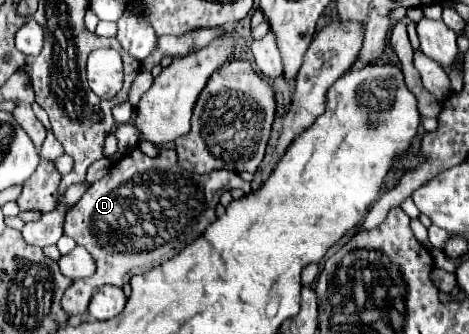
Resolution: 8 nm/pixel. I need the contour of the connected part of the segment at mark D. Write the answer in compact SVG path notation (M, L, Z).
M140 148L124 154L110 172L88 186L80 202L66 214L64 234L84 246L96 260L96 272L86 280L76 280L62 298L68 316L84 314L96 288L104 284L124 286L138 272L146 272L192 244L216 220L216 204L224 190L236 186L230 170L194 174L180 168L174 150L162 150L158 158L148 158Z

